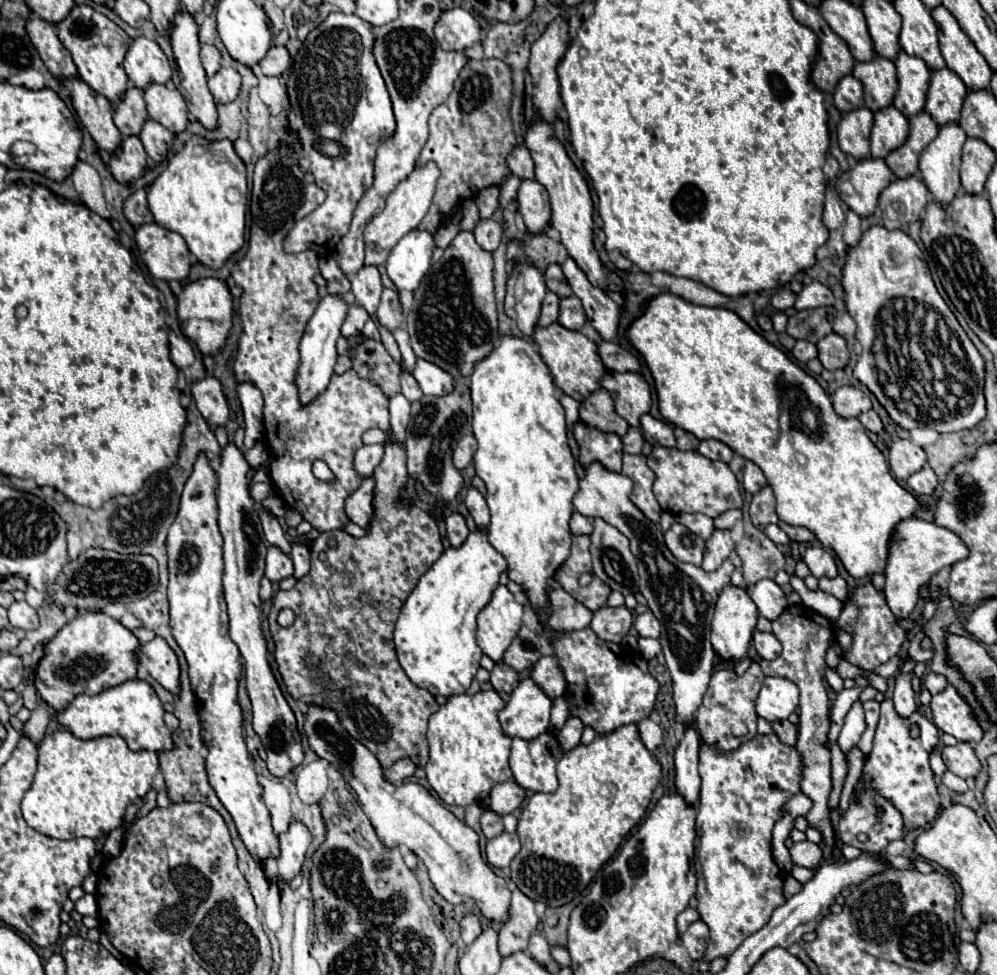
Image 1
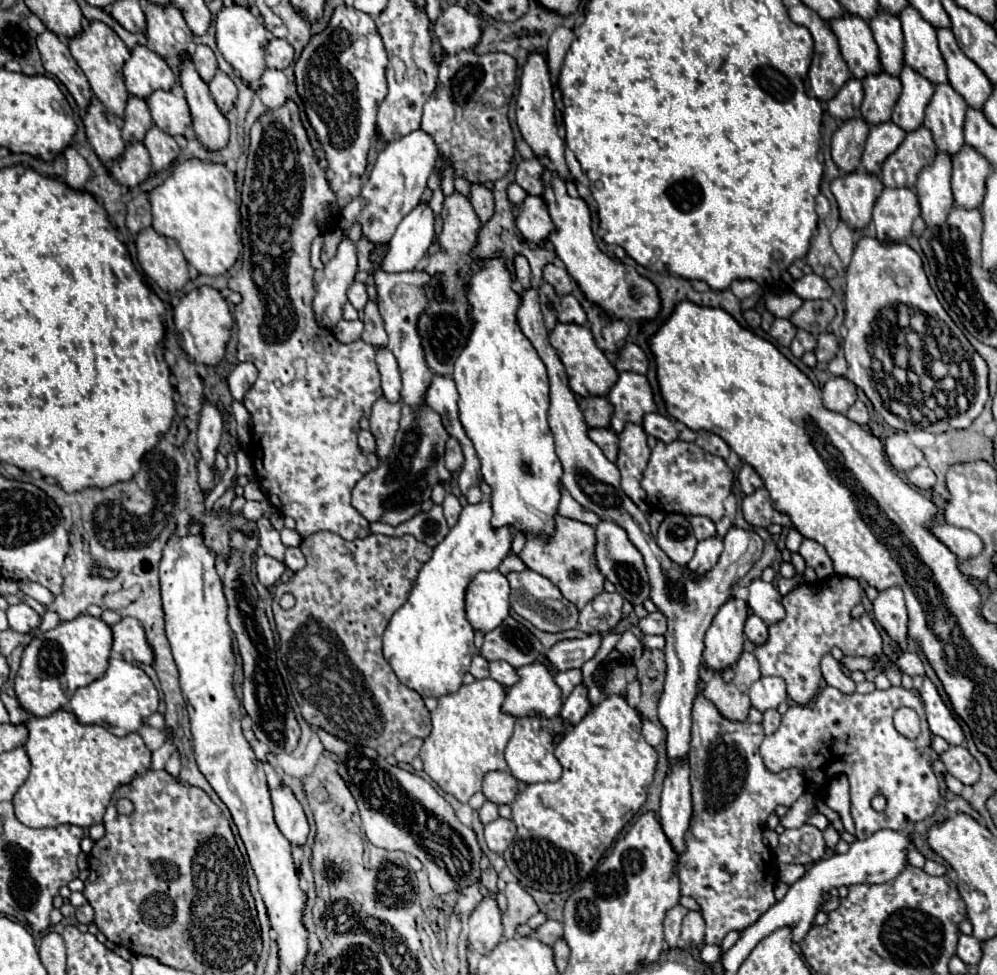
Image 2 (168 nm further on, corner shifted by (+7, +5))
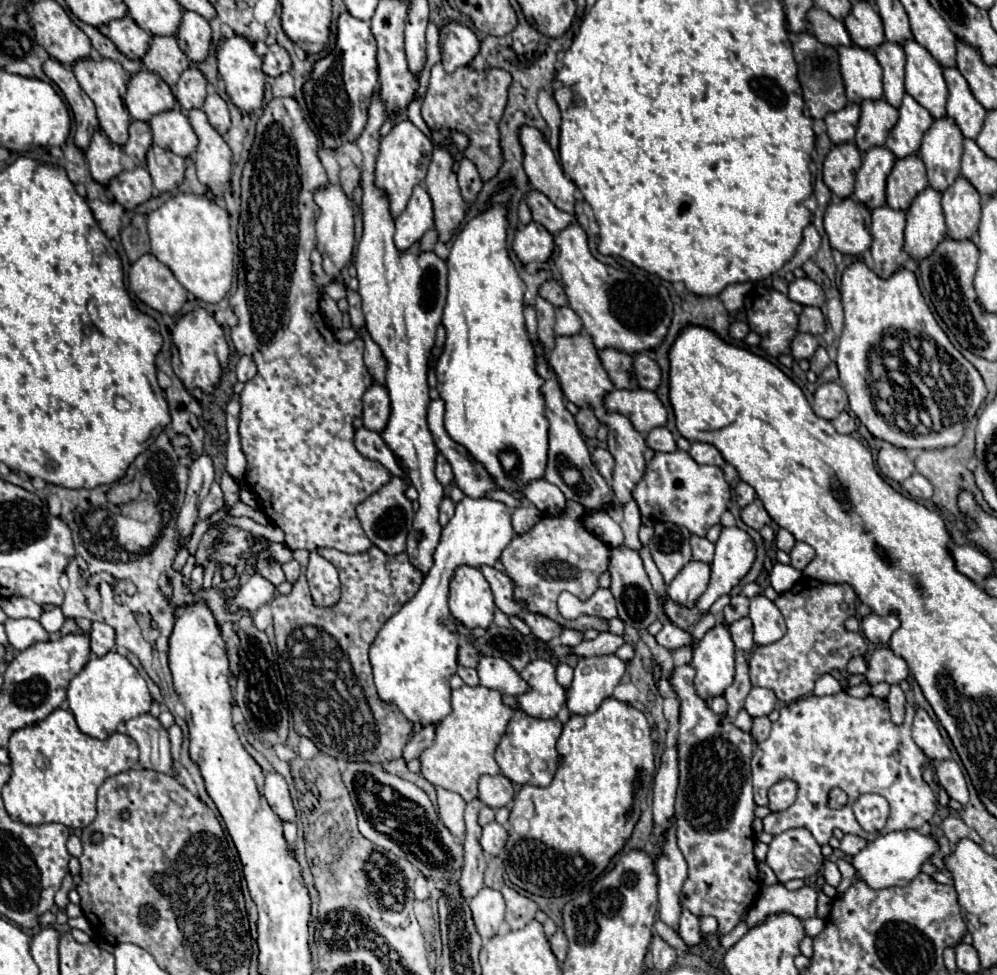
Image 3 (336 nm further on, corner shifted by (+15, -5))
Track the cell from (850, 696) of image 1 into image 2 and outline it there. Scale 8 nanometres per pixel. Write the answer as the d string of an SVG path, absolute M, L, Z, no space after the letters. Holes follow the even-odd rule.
M702 694L696 696L692 710L692 742L688 752L694 812L686 832L686 850L678 860L678 876L682 894L692 896L700 904L702 918L706 920L706 944L720 944L732 930L742 932L776 902L776 860L772 850L764 844L762 832L766 830L768 816L778 804L794 804L800 794L804 794L804 776L796 768L770 772L760 756L762 740L764 730L760 724L724 720L712 702L708 702Z

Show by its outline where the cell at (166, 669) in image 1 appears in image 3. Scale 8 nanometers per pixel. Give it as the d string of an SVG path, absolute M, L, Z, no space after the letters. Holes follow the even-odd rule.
M92 622L88 636L90 636L92 654L96 654L96 656L104 656L106 652L110 652L114 648L114 628L108 624Z

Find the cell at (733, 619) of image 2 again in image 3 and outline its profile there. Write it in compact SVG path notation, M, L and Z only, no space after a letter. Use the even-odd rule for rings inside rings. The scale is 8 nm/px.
M714 626L694 648L694 688L700 698L722 696L734 680L734 642L726 626Z

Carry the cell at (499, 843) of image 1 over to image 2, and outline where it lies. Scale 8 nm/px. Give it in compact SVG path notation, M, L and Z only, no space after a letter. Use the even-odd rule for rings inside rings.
M498 818L498 820L494 820L494 822L484 826L486 844L496 854L502 854L508 848L508 844L512 842L514 836L516 836L516 826L514 826L512 820Z

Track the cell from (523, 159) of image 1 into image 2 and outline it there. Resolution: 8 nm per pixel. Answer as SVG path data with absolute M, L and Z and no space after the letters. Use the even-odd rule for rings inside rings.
M538 162L538 166L516 166L516 184L520 184L528 194L534 196L542 196L542 182L540 182L540 174L542 174L544 166Z

